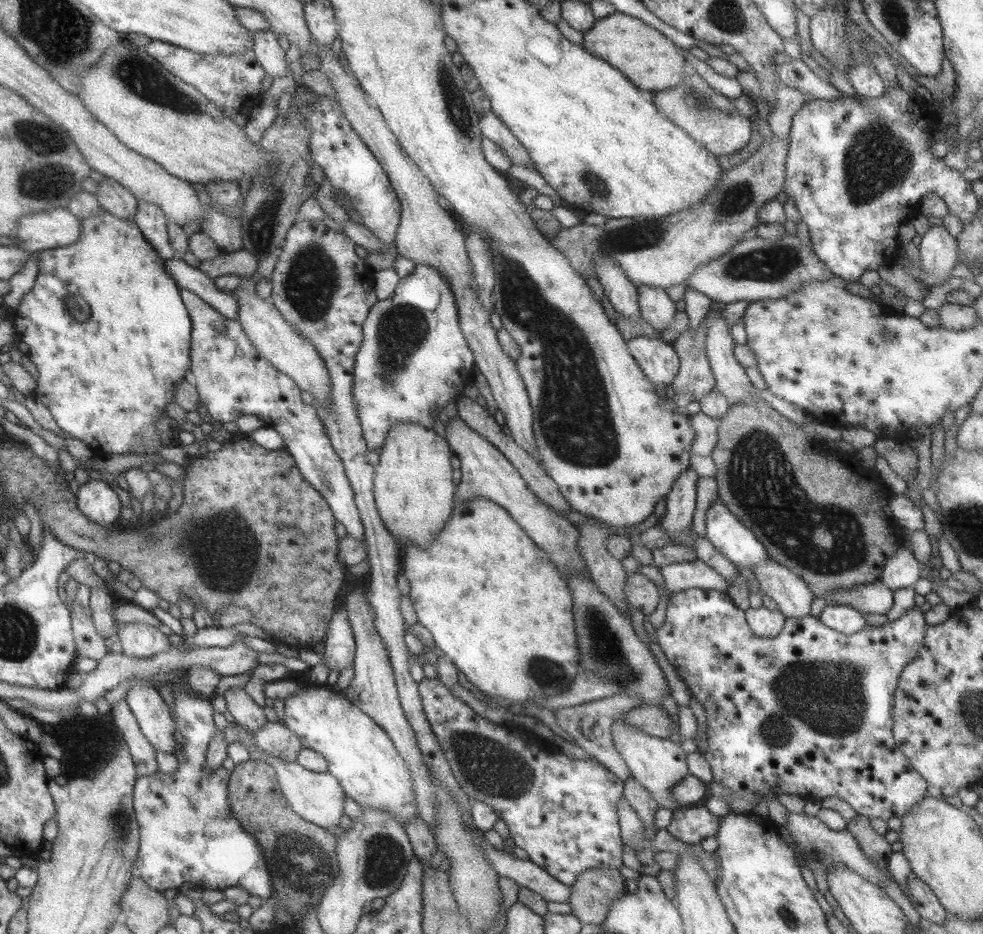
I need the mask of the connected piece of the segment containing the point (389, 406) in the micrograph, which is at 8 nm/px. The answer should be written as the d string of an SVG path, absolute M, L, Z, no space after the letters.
M418 264L410 276L407 276L398 283L397 289L391 298L379 300L370 307L367 319L363 322L363 341L355 358L353 395L367 448L373 452L382 452L386 436L388 436L388 430L399 422L414 422L422 425L424 428L432 428L434 426L434 415L432 413L438 413L453 398L459 400L464 392L463 388L472 382L472 368L474 368L474 365L475 358L473 352L470 350L469 344L466 342L465 336L460 328L457 300L455 299L453 290L450 290L449 284L441 275L441 272L425 264Z

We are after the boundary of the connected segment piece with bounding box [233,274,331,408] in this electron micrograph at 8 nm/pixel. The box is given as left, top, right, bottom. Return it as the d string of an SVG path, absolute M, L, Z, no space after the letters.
M254 274L244 275L241 285L233 290L239 306L237 320L241 322L244 332L258 352L274 368L286 373L301 390L310 392L316 401L328 408L331 382L326 363L318 354L318 349L282 318L282 313L274 303L256 293L257 279Z

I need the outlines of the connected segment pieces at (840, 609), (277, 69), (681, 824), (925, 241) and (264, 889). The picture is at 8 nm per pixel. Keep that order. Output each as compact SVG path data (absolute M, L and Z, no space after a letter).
M826 604L818 617L827 627L847 635L861 631L867 625L864 614L851 606Z
M272 30L254 33L252 50L268 76L282 78L289 72L284 48L280 46L278 36Z
M706 806L678 808L667 826L667 831L676 840L700 845L707 836L715 836L723 816L716 816Z
M931 224L921 238L921 270L936 281L951 278L954 266L959 263L957 238L954 238L942 225Z
M183 676L179 678L176 682L172 684L173 693L175 694L175 700L173 701L173 712L172 716L175 720L176 730L178 730L186 740L183 745L183 750L186 752L186 762L179 763L178 770L174 774L166 774L164 772L155 772L152 776L139 776L136 779L135 787L133 790L133 807L135 810L136 820L138 821L139 831L140 831L140 848L138 851L138 858L136 859L136 873L138 876L142 877L144 882L148 883L150 888L154 890L166 892L171 895L176 892L181 884L184 882L193 882L198 886L202 886L203 889L218 889L219 891L224 891L225 888L229 886L242 886L247 890L250 895L256 895L260 900L267 899L271 896L273 891L272 879L270 878L268 869L266 868L266 863L264 860L264 854L262 854L262 847L249 832L246 832L240 821L233 815L231 811L229 800L228 800L228 779L230 778L230 771L224 769L224 767L213 768L213 770L205 770L205 760L207 748L209 747L209 742L214 739L214 733L216 733L216 726L213 721L212 714L214 714L214 709L212 707L211 700L204 700L199 696L196 696L193 692L189 692L185 688L185 680Z

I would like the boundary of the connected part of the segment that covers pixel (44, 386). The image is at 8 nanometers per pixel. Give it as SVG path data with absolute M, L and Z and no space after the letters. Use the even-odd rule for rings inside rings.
M101 210L96 216L82 218L81 225L81 237L76 243L38 253L41 260L39 275L30 292L22 298L18 308L11 314L15 322L17 338L29 346L26 355L34 362L39 372L37 387L33 396L37 402L41 402L51 410L54 420L64 432L84 441L93 452L101 455L133 455L132 447L146 447L148 453L151 454L147 457L150 461L156 461L156 464L153 464L155 466L158 465L159 456L152 453L155 449L163 446L163 440L160 438L157 429L157 420L165 413L168 402L175 400L174 393L179 382L185 376L190 376L193 322L181 297L181 288L164 268L165 259L156 253L154 247L146 241L134 220L118 218L107 210ZM68 295L80 295L91 306L91 317L86 322L78 322L73 316L70 316L65 305L65 298Z

